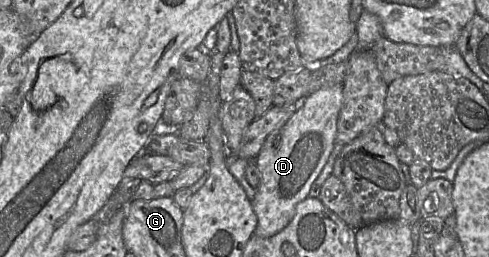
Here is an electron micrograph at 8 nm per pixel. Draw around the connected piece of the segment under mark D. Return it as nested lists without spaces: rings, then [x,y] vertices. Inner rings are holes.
[[[343,85],[320,89],[306,96],[286,124],[279,131],[272,132],[267,137],[256,157],[256,165],[261,179],[258,187],[255,188],[255,197],[251,201],[258,219],[255,235],[268,238],[280,232],[294,217],[296,205],[308,197],[312,184],[333,151],[337,134],[337,120],[342,103]]]

